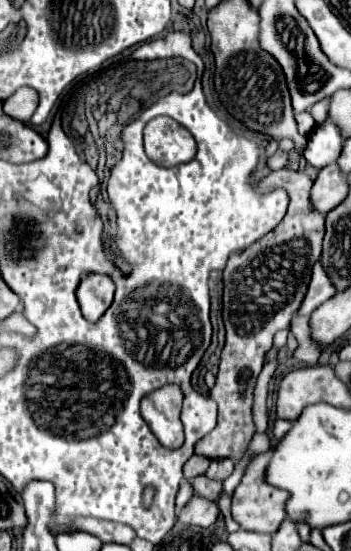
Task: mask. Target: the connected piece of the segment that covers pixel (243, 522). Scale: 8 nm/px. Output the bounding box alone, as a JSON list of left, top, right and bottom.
[231,453,287,533]

